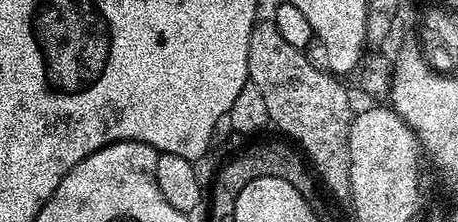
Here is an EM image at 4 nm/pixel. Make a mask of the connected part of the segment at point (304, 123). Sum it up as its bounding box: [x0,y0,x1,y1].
[248,20,354,199]

